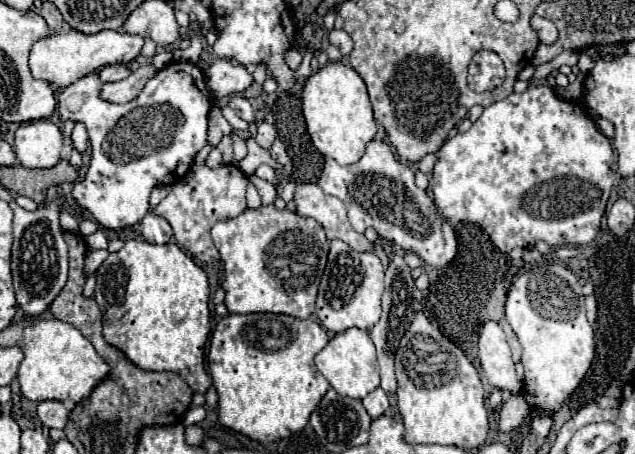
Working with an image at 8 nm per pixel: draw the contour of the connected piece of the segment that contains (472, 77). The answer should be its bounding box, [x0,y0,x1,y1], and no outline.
[468,50,504,92]

